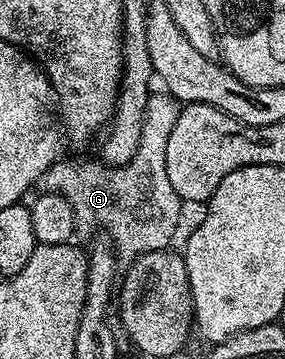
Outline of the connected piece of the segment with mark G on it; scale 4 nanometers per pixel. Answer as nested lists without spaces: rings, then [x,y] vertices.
[[[149,93],[146,116],[142,120],[142,140],[138,140],[138,152],[128,162],[99,170],[88,162],[57,160],[42,179],[47,193],[70,200],[81,231],[100,229],[96,231],[107,235],[117,255],[124,260],[169,249],[180,226],[182,200],[171,187],[170,176],[166,176],[166,148],[182,106],[171,94],[159,93]]]

